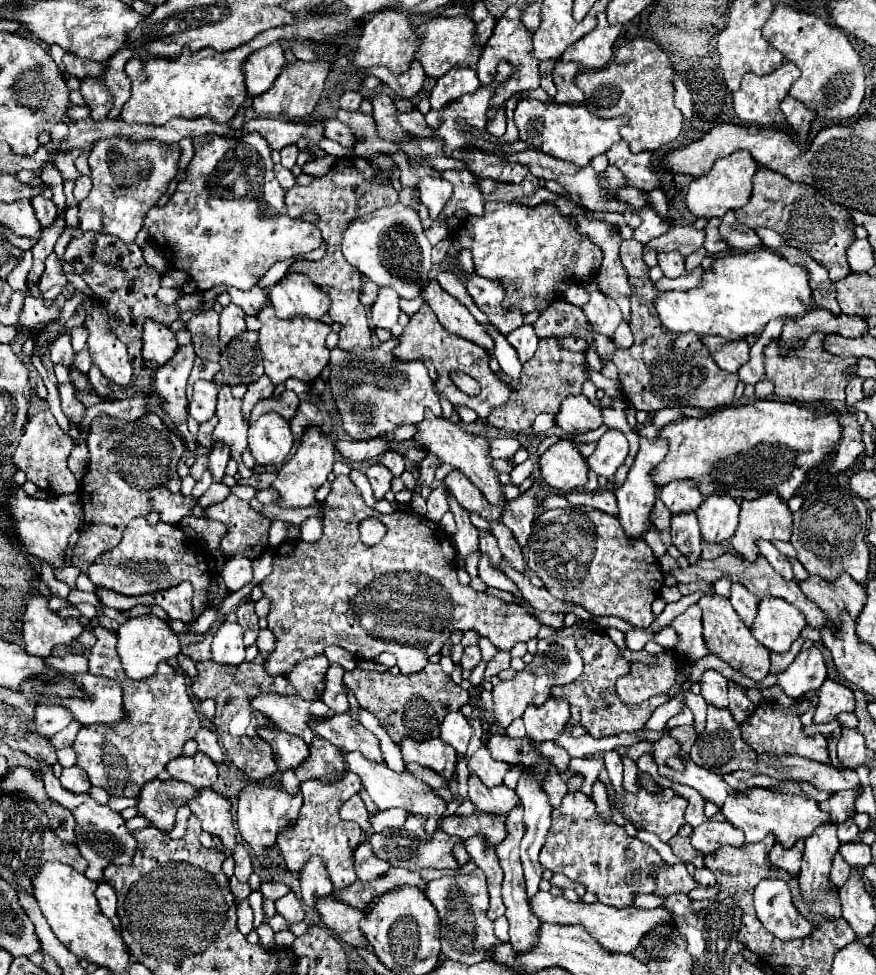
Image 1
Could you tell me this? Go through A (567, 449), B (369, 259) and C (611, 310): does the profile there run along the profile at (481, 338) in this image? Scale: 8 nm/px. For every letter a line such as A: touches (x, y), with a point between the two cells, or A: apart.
A: apart
B: touches (424, 286)
C: apart

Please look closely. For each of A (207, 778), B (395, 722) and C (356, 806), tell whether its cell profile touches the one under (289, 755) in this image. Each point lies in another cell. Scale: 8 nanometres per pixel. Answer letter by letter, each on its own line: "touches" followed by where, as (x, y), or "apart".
A: apart
B: apart
C: apart

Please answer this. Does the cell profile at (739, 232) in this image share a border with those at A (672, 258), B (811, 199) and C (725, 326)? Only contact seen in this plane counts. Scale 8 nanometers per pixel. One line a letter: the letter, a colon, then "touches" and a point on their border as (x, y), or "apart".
A: apart
B: touches (743, 224)
C: touches (752, 249)

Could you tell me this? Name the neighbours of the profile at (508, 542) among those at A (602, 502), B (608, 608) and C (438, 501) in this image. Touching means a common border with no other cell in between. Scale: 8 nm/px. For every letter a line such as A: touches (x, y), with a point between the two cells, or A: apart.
A: apart
B: touches (525, 561)
C: apart

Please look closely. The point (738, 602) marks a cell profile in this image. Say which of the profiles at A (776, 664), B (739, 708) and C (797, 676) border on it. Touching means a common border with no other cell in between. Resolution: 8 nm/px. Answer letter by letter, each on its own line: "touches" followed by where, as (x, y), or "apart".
A: apart
B: apart
C: apart

